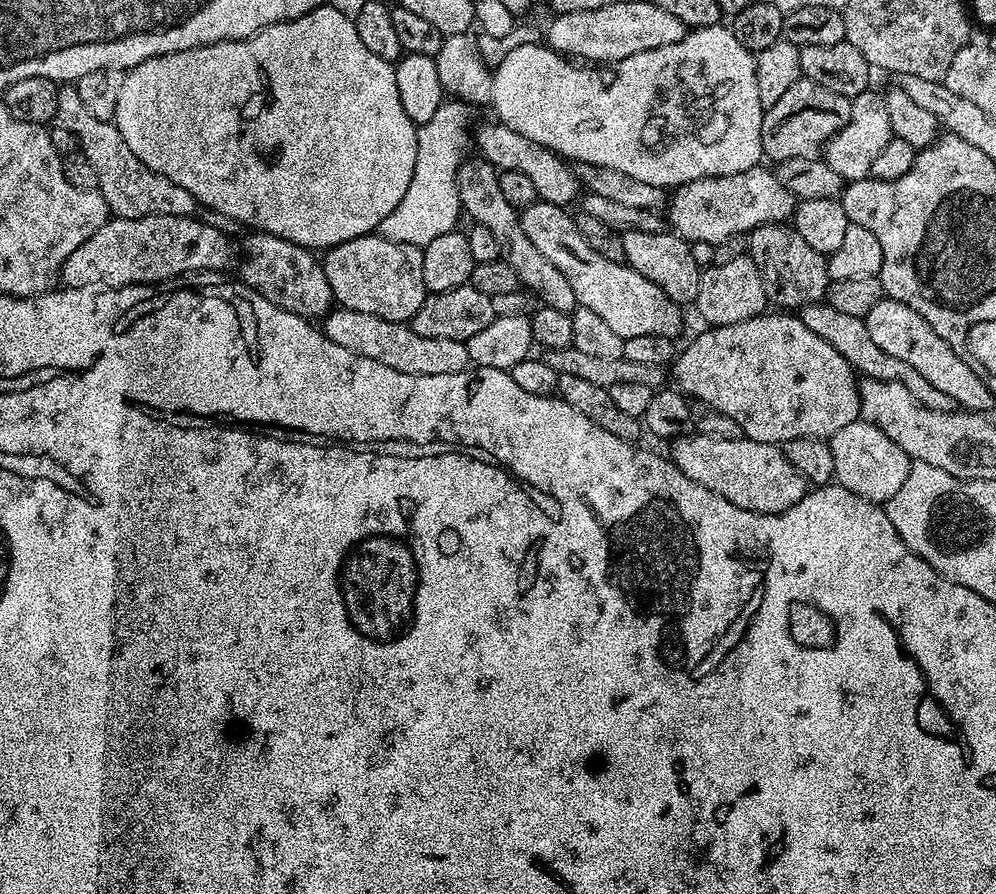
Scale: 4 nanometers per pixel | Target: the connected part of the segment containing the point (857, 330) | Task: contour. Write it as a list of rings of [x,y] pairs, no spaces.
[[[827,302],[808,304],[799,309],[798,315],[802,322],[806,322],[806,326],[810,330],[814,330],[814,334],[818,334],[820,338],[826,338],[826,342],[830,342],[861,377],[882,382],[902,382],[902,386],[906,386],[906,390],[910,390],[912,398],[922,406],[926,406],[926,410],[957,411],[958,405],[954,398],[950,398],[950,394],[946,394],[930,382],[926,382],[926,377],[918,374],[918,370],[914,370],[914,366],[902,362],[902,358],[893,358],[891,354],[886,354],[886,350],[881,350],[870,339],[870,330],[866,330],[864,317],[834,310],[834,306],[830,306]]]

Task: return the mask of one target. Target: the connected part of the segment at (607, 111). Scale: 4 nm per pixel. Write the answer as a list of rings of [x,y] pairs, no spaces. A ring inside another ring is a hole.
[[[720,24],[709,28],[693,28],[682,38],[682,42],[674,42],[674,46],[658,46],[658,50],[642,50],[642,54],[630,54],[630,58],[615,60],[613,64],[607,66],[581,66],[540,42],[520,45],[507,54],[500,64],[495,65],[492,72],[490,108],[496,111],[495,119],[499,123],[510,126],[510,130],[518,130],[518,134],[546,146],[569,162],[606,166],[610,170],[630,174],[630,178],[650,182],[650,186],[658,186],[665,190],[675,190],[681,184],[689,184],[707,176],[733,176],[742,170],[757,167],[764,156],[762,122],[766,109],[758,98],[756,58],[753,53],[746,50],[746,46],[742,46],[742,42],[738,42],[738,38],[734,38],[731,27]]]

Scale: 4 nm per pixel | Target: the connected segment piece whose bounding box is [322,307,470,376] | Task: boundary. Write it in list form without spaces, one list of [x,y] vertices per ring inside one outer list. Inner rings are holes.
[[[337,307],[323,317],[322,331],[330,342],[338,342],[338,346],[346,346],[346,350],[362,354],[362,358],[374,358],[374,362],[382,362],[382,366],[390,366],[390,370],[402,370],[402,374],[458,374],[470,364],[465,341],[422,338],[422,334],[414,334],[407,323],[399,324],[374,314],[362,314],[362,310]]]

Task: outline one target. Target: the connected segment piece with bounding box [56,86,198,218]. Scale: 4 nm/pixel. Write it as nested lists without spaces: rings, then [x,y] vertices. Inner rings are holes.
[[[76,87],[60,88],[56,120],[66,126],[66,130],[71,130],[74,138],[78,138],[79,151],[83,152],[90,166],[94,166],[98,174],[98,191],[102,198],[106,198],[108,211],[113,217],[191,216],[197,211],[198,205],[190,190],[182,190],[178,182],[170,182],[170,178],[150,170],[150,166],[139,160],[126,142],[122,142],[122,134],[113,121],[94,118],[94,114],[86,110],[82,98],[78,98]]]

